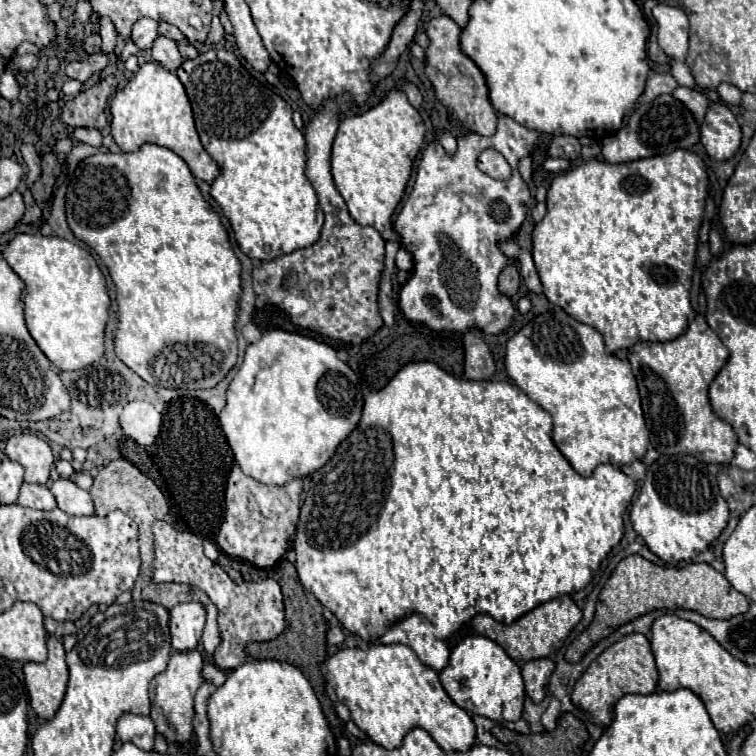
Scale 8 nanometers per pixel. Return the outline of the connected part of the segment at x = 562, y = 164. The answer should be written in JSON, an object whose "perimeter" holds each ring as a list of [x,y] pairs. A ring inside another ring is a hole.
{"perimeter":[[[547,158],[545,164],[543,164],[543,168],[549,170],[549,172],[563,172],[569,166],[571,166],[571,162],[569,160],[563,160],[563,158]]]}

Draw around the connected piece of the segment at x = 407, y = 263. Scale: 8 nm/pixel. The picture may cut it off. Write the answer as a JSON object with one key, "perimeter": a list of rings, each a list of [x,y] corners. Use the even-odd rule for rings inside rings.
{"perimeter":[[[403,248],[397,252],[397,256],[395,256],[395,266],[397,266],[397,270],[411,270],[413,268],[413,260],[411,260],[411,254],[409,252],[403,252]]]}

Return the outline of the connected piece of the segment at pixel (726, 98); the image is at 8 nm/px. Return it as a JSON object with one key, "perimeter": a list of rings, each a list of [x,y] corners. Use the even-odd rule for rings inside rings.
{"perimeter":[[[721,84],[717,88],[717,92],[723,98],[723,102],[727,102],[727,104],[741,104],[741,90],[739,88],[735,88],[731,84]]]}

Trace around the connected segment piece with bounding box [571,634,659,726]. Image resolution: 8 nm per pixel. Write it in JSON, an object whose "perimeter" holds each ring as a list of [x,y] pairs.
{"perimeter":[[[629,634],[623,640],[615,642],[611,648],[607,648],[597,658],[597,662],[599,662],[599,666],[589,666],[583,672],[583,676],[577,680],[571,700],[581,710],[589,712],[593,722],[599,726],[605,726],[605,722],[609,726],[613,722],[613,716],[615,716],[613,708],[621,696],[625,696],[625,694],[653,694],[657,690],[659,674],[657,674],[657,666],[655,666],[655,656],[653,656],[649,640],[643,634]]]}

